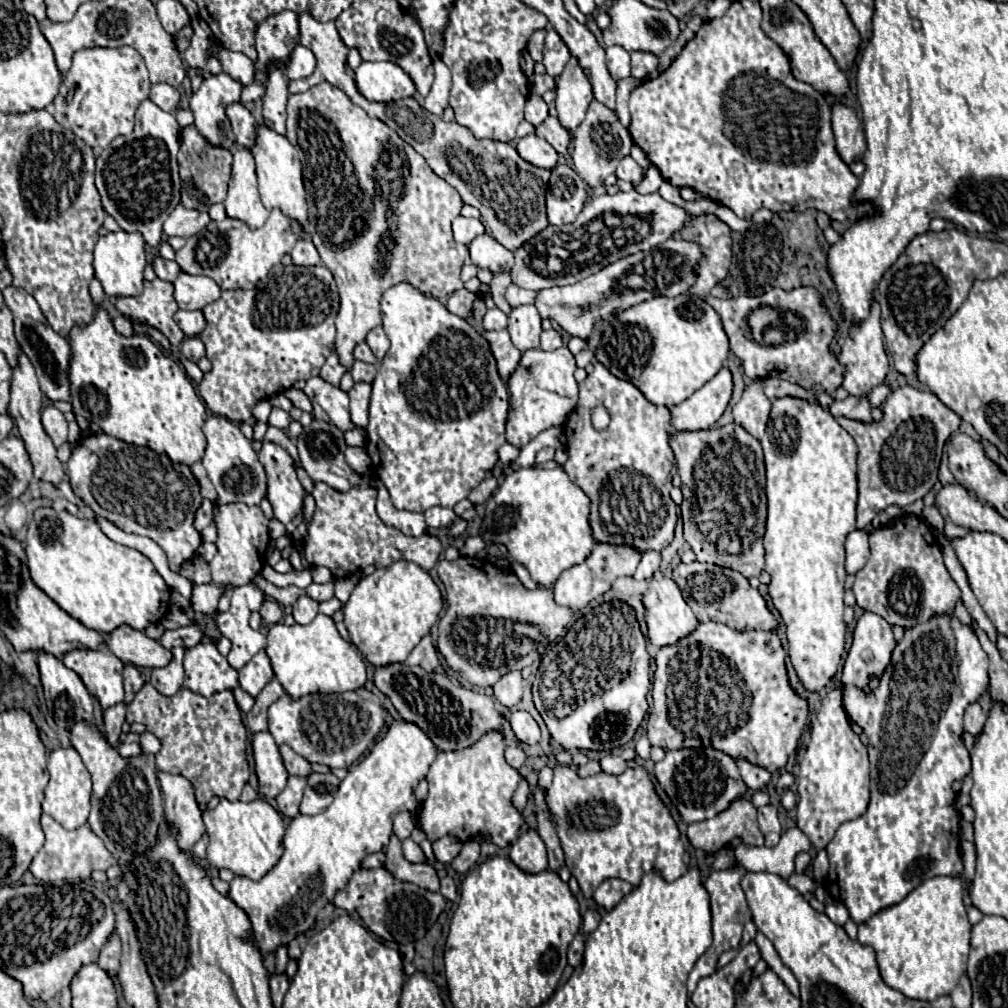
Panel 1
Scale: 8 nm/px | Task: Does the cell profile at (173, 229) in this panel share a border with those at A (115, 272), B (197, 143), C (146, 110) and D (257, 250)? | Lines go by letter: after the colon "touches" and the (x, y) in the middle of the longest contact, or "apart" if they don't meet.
A: apart
B: touches (192, 208)
C: touches (166, 219)
D: touches (199, 231)

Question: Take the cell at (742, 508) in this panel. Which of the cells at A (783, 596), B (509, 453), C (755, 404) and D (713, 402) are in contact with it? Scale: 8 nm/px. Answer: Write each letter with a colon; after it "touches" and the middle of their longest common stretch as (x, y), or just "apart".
A: touches (766, 503)
B: apart
C: touches (746, 430)
D: touches (692, 430)

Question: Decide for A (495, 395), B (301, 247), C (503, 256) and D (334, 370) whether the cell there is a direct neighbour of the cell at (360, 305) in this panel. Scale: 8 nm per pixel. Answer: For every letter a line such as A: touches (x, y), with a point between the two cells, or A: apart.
A: touches (414, 287)
B: touches (316, 249)
C: touches (469, 253)
D: touches (340, 360)

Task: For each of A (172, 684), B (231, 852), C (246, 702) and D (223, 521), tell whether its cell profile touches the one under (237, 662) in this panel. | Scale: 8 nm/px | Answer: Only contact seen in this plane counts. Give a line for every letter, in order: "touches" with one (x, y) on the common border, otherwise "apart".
A: apart
B: apart
C: apart
D: touches (241, 585)

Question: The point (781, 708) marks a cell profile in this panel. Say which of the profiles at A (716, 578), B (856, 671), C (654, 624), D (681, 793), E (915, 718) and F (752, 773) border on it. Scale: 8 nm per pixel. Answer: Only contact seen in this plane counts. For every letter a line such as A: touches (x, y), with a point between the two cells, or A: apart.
A: touches (734, 628)
B: apart
C: touches (679, 639)
D: touches (704, 746)
E: apart
F: touches (756, 764)

